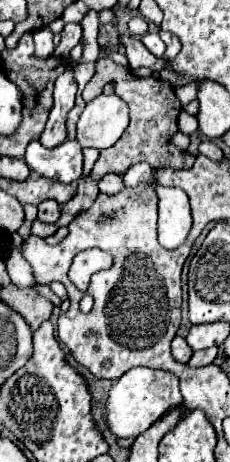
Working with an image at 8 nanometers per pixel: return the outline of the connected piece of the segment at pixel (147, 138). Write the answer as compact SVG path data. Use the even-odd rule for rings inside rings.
M100 57L98 63L96 63L94 77L88 81L88 85L82 91L84 101L92 101L96 95L100 95L104 91L104 87L108 83L114 83L114 93L128 103L128 107L130 107L130 125L128 125L128 129L124 131L124 135L120 137L120 141L114 147L108 147L108 149L100 151L100 159L96 161L96 165L92 169L92 175L88 179L80 177L80 181L78 181L78 195L72 201L68 201L66 205L62 205L62 217L60 217L60 205L56 201L44 201L44 203L38 205L38 219L44 221L44 223L40 223L38 219L33 221L31 227L32 235L41 238L50 237L50 235L56 233L56 229L60 225L68 225L76 217L76 213L88 209L94 203L96 195L98 195L96 181L100 177L104 177L106 173L120 175L130 165L134 165L138 161L146 161L154 169L158 169L158 167L190 169L194 165L194 159L196 159L194 155L188 155L186 151L182 151L178 147L172 147L172 143L170 143L170 139L178 131L178 123L176 121L178 121L178 113L182 111L182 105L180 105L178 97L174 95L174 87L170 83L166 83L162 79L156 79L156 77L136 77L130 69L126 69L122 65L116 65L108 57ZM46 223L54 223L54 225L46 225Z

